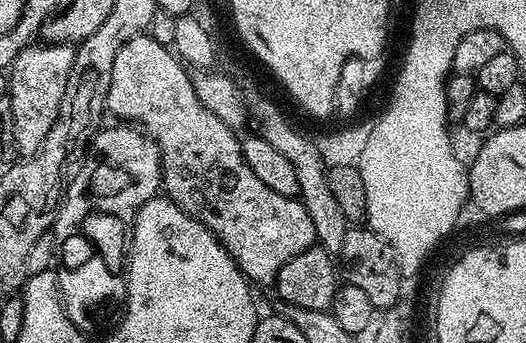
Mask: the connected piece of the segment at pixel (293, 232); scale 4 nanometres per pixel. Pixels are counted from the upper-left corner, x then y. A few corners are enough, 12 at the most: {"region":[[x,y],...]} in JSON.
{"region":[[150,35],[113,59],[107,113],[162,157],[162,192],[270,286],[316,244]]}

